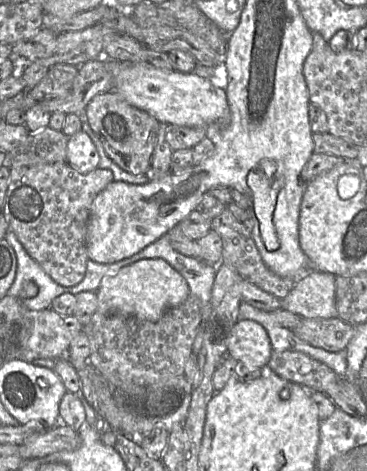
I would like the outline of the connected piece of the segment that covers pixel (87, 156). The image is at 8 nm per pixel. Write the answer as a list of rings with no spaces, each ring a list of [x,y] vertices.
[[[83,130],[68,138],[66,162],[79,173],[87,174],[98,168],[100,156],[92,141]]]

